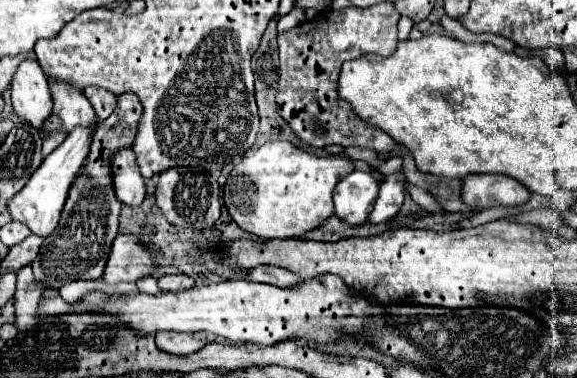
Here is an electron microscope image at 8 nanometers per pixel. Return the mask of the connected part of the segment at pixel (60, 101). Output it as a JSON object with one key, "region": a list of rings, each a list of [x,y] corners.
{"region":[[[50,82],[54,110],[44,124],[44,134],[56,130],[74,130],[76,126],[94,126],[96,112],[82,90],[74,90],[74,86],[62,86],[62,82]]]}

